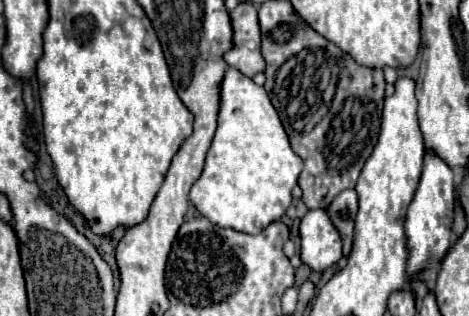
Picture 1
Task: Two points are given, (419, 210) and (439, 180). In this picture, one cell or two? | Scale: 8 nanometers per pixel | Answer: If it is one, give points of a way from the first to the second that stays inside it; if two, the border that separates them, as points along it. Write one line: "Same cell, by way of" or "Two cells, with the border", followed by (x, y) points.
Same cell, by way of (424, 190)

